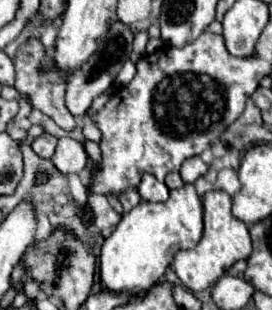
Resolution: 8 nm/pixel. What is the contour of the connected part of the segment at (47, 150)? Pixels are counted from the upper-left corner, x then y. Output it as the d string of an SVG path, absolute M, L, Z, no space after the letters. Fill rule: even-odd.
M42 134L38 136L34 142L32 142L32 150L42 156L42 158L50 158L54 154L54 148L56 148L56 138L52 134Z

